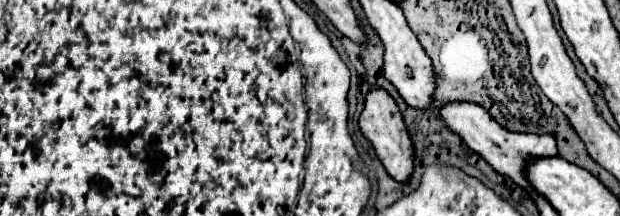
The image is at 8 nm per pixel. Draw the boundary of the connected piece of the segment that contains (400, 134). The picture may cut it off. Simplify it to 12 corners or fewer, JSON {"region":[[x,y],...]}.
{"region":[[385,89],[367,93],[359,119],[387,173],[413,175],[413,141]]}

